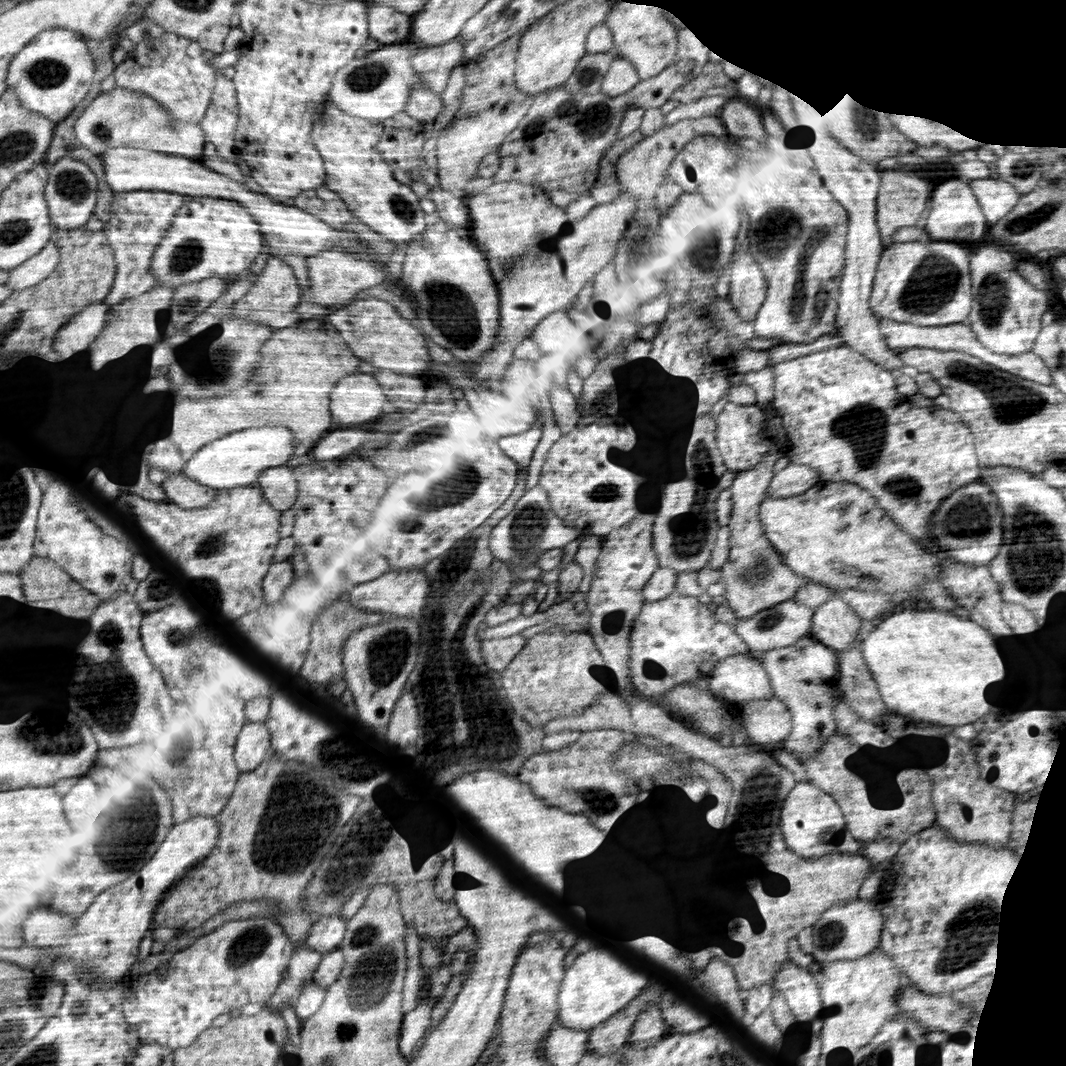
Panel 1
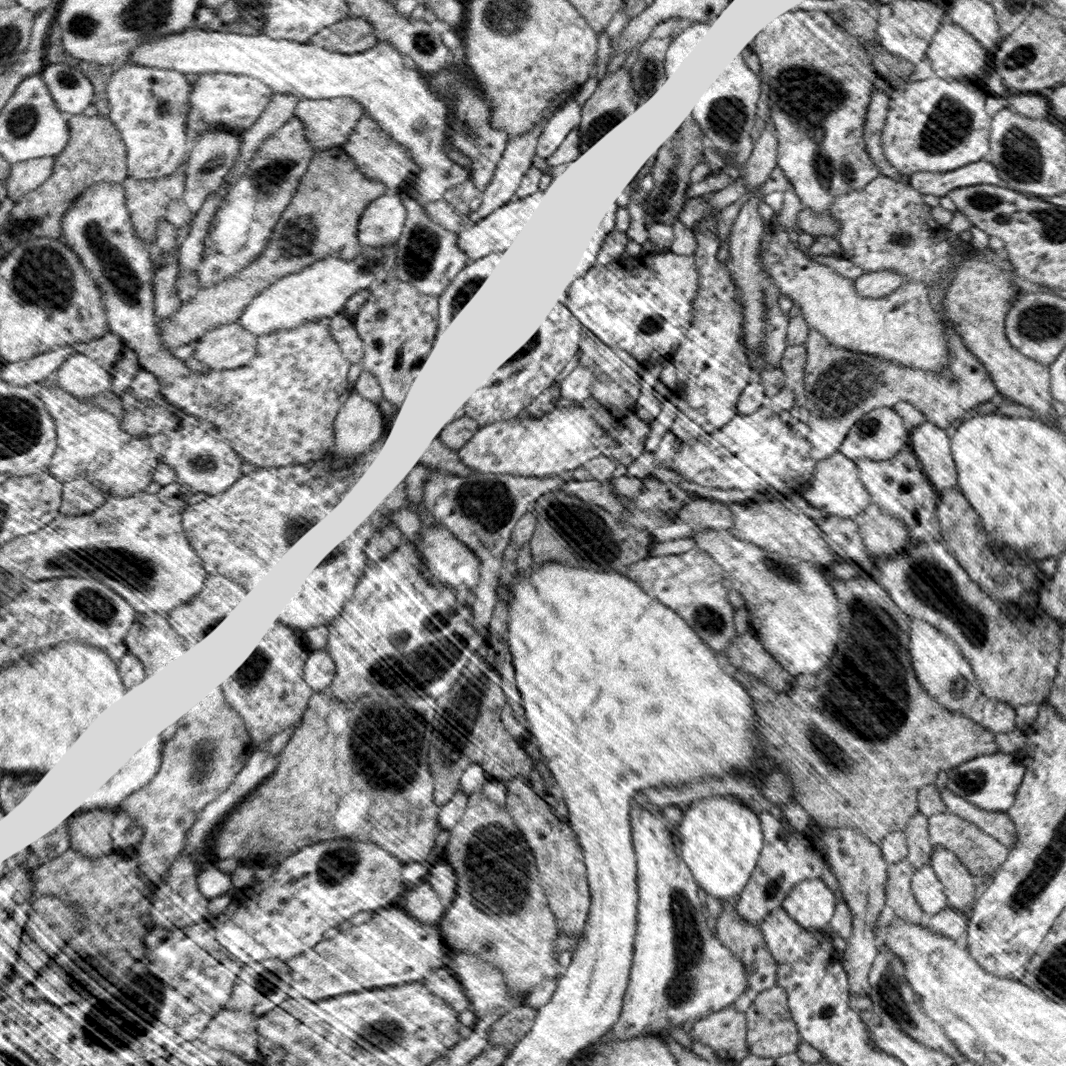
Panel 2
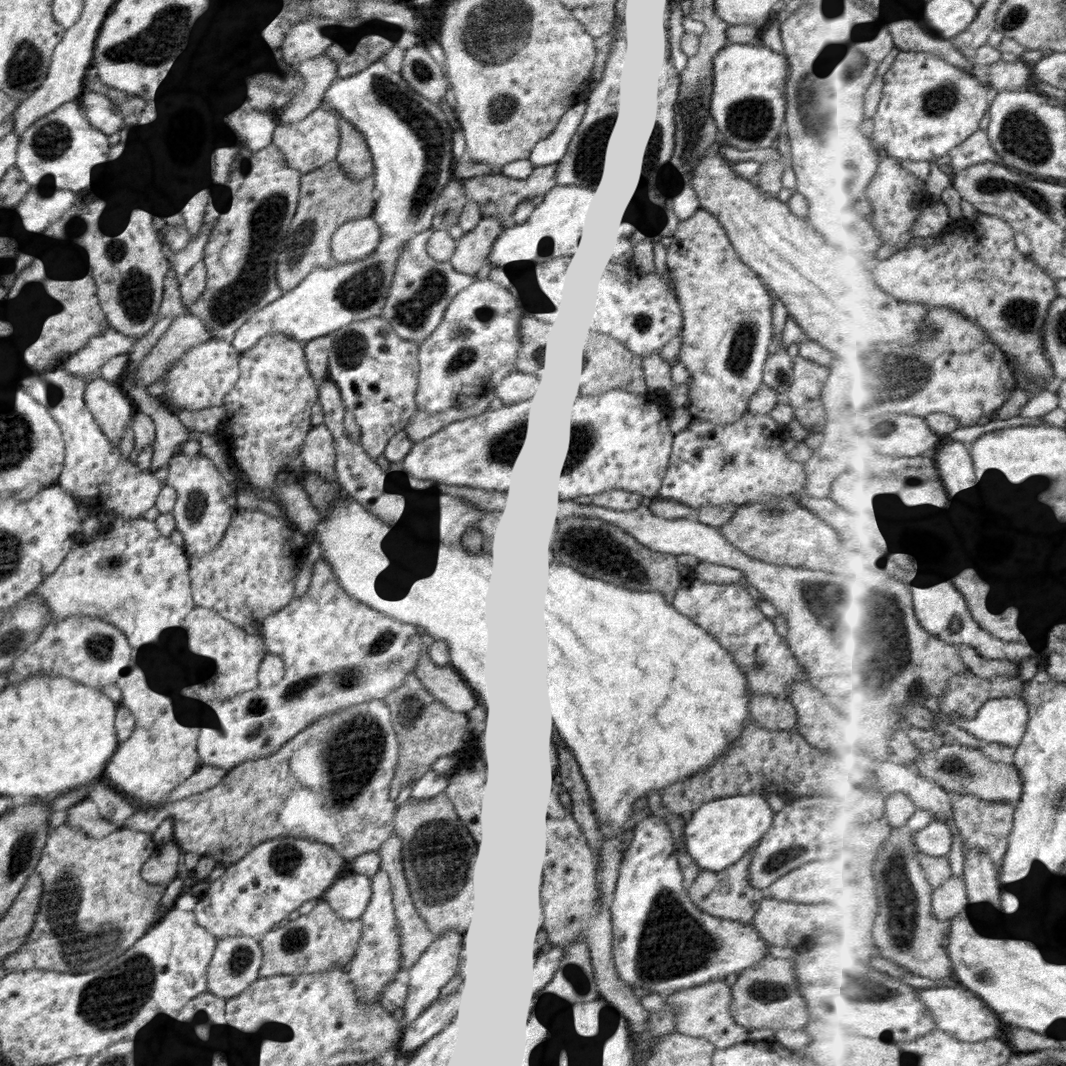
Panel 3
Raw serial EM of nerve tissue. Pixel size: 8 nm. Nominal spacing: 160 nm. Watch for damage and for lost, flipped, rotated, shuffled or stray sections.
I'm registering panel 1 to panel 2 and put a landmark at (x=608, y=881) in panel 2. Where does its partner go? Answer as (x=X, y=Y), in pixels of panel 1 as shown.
(x=474, y=1002)

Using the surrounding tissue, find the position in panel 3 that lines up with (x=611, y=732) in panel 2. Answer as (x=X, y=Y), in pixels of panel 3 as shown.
(x=642, y=759)

